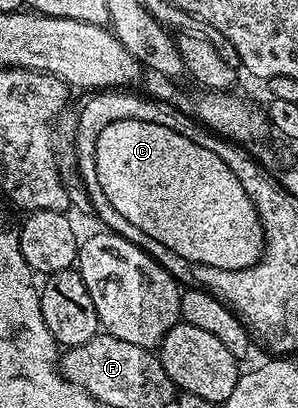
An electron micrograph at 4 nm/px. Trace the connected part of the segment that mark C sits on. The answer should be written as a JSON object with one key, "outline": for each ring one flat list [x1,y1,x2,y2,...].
{"outline":[[118,121,105,125,104,133,100,135,98,159,97,184,107,201,119,213,128,216,131,225,138,226,143,233,162,242,174,254,190,264,207,264,209,261,219,261,220,248,224,248,222,265,226,270,259,265,264,254,265,238,256,203,250,194,240,191,238,178,234,178,230,166,226,166,226,162,222,162,211,150,194,146,190,139,174,134,174,130,166,130,151,122]]}

